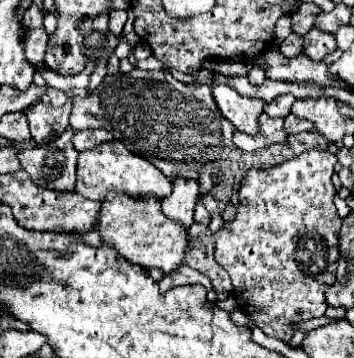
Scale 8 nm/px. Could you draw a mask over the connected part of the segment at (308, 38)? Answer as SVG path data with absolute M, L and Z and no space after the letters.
M312 28L306 36L304 36L304 54L316 62L324 60L326 54L336 50L336 38L334 34L324 34L320 28Z

